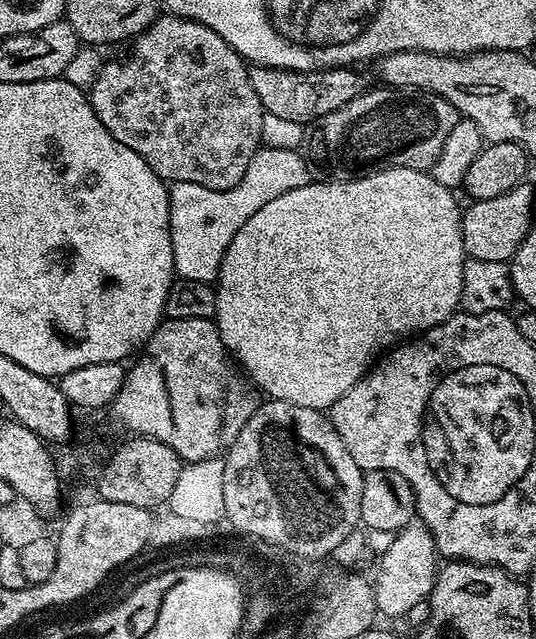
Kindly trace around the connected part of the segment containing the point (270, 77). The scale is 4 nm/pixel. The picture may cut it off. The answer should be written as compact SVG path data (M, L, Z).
M356 67L342 69L323 69L322 71L290 71L289 69L251 70L252 86L258 94L265 113L278 115L278 119L290 119L290 123L307 126L308 121L323 122L326 115L346 107L350 99L362 95L370 82L360 74Z

